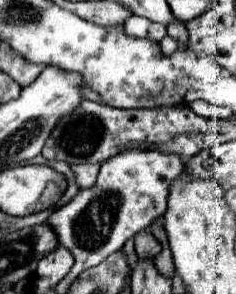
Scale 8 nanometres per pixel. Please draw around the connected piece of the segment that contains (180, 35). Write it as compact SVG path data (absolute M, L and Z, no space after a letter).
M175 20L173 23L167 26L168 35L172 35L174 39L178 39L180 41L180 47L184 49L184 47L188 47L188 43L186 43L186 27L184 27L184 23L182 21Z

